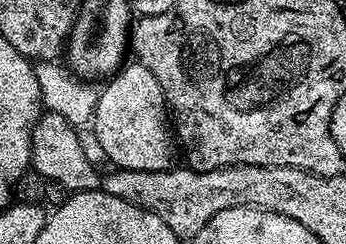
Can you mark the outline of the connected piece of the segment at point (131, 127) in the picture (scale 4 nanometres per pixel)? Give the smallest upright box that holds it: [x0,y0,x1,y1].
[90,63,174,171]

